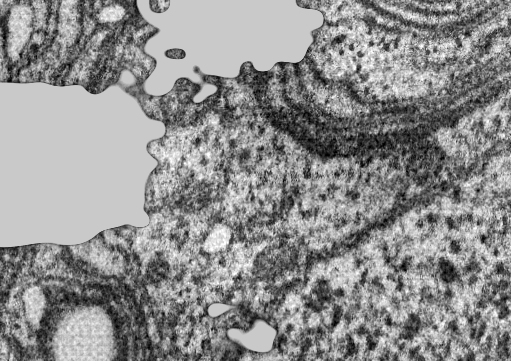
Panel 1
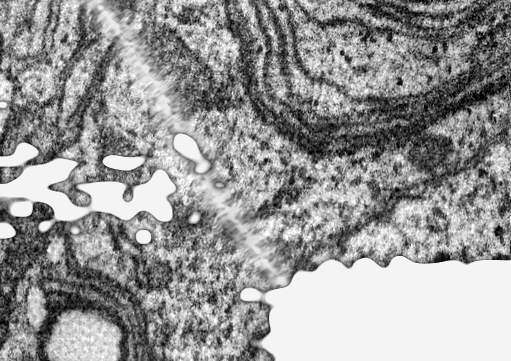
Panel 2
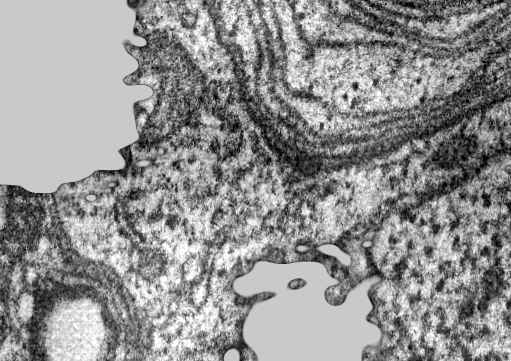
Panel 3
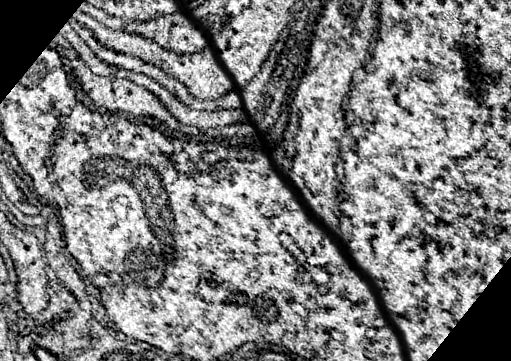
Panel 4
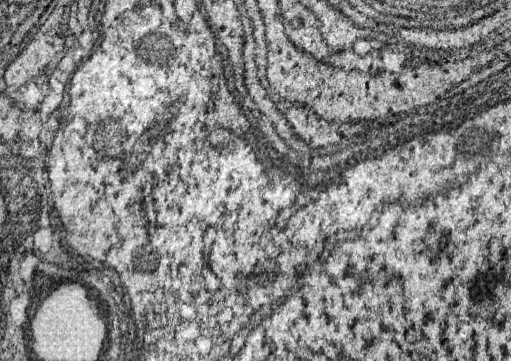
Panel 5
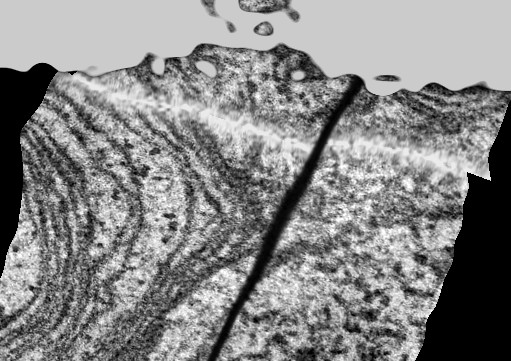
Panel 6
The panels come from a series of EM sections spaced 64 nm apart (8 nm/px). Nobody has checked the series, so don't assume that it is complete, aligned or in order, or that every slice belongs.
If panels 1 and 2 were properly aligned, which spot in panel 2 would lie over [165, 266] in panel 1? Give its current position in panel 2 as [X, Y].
[169, 272]

